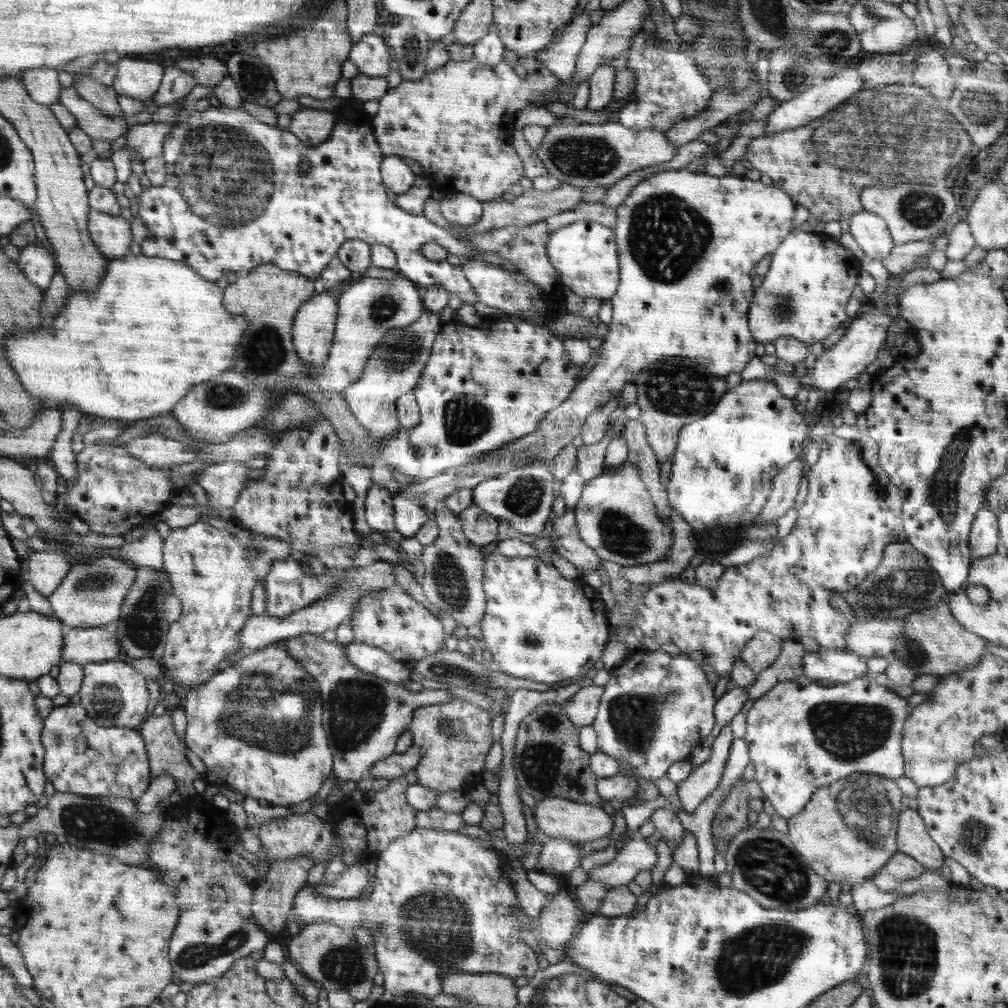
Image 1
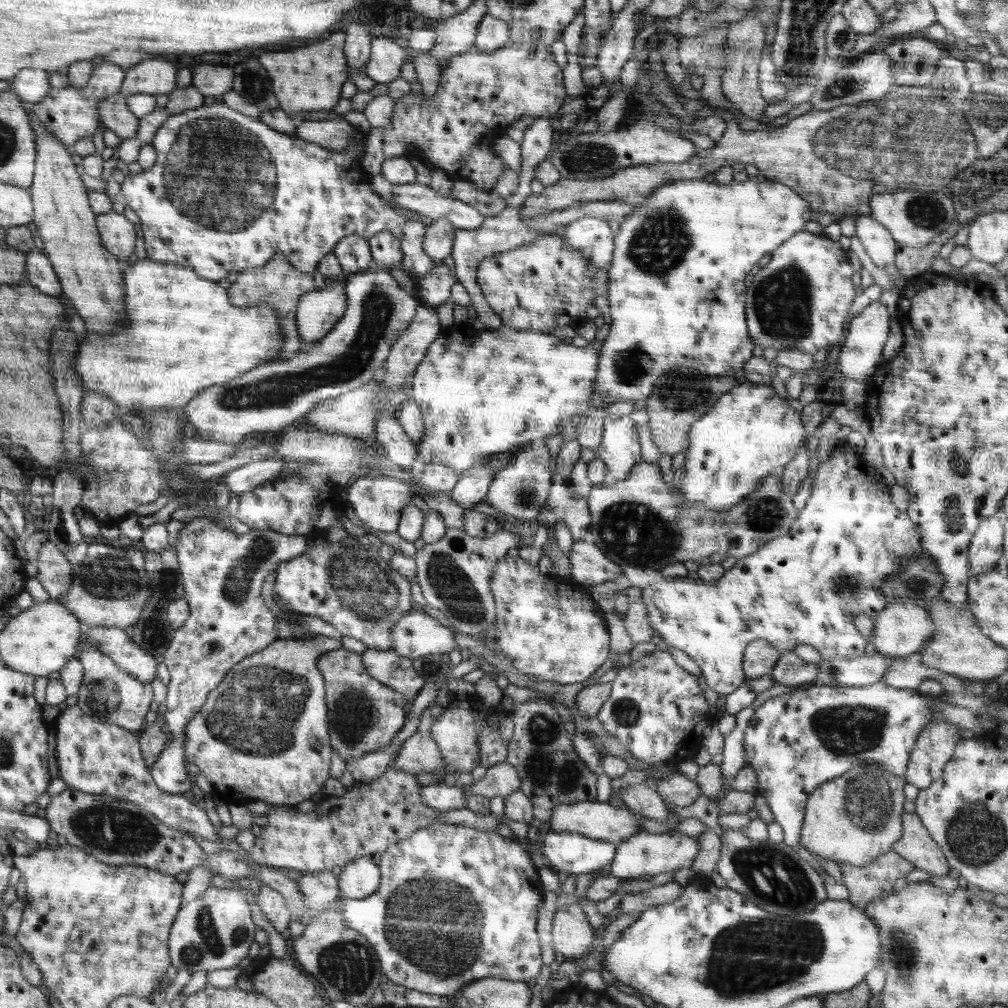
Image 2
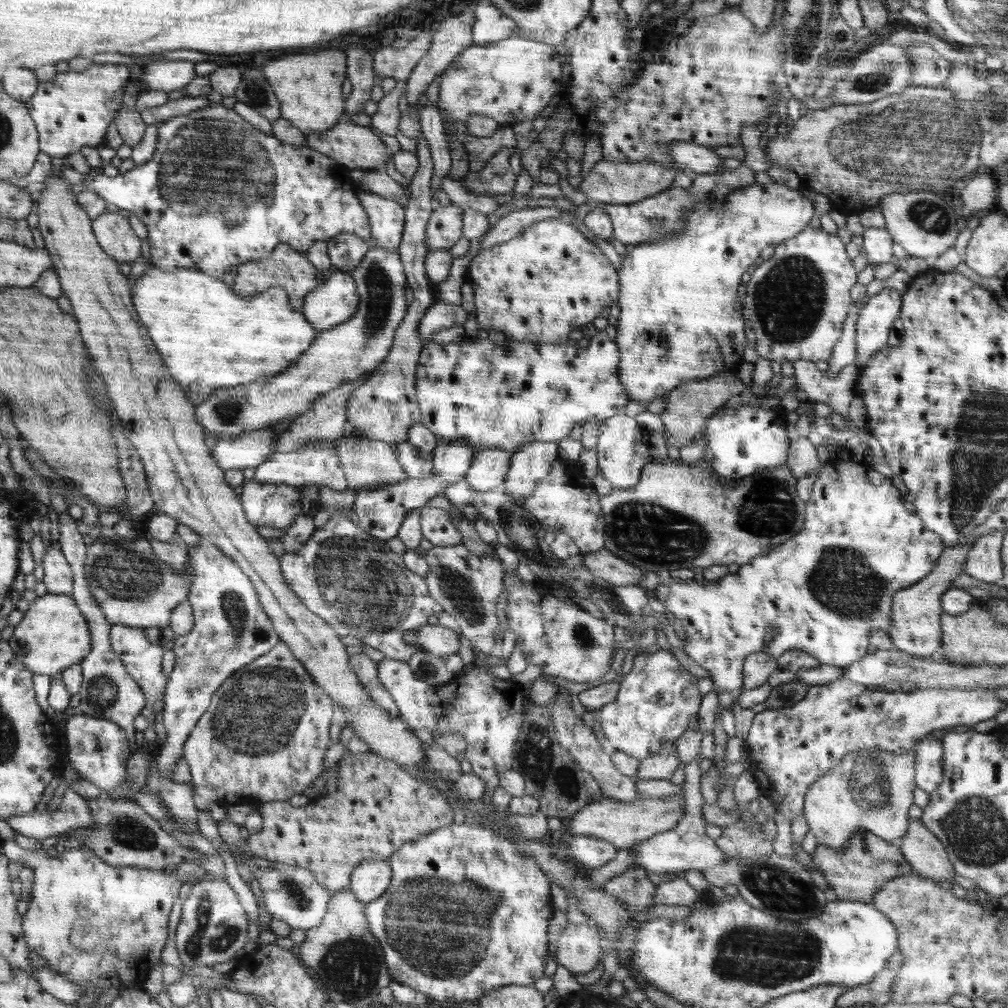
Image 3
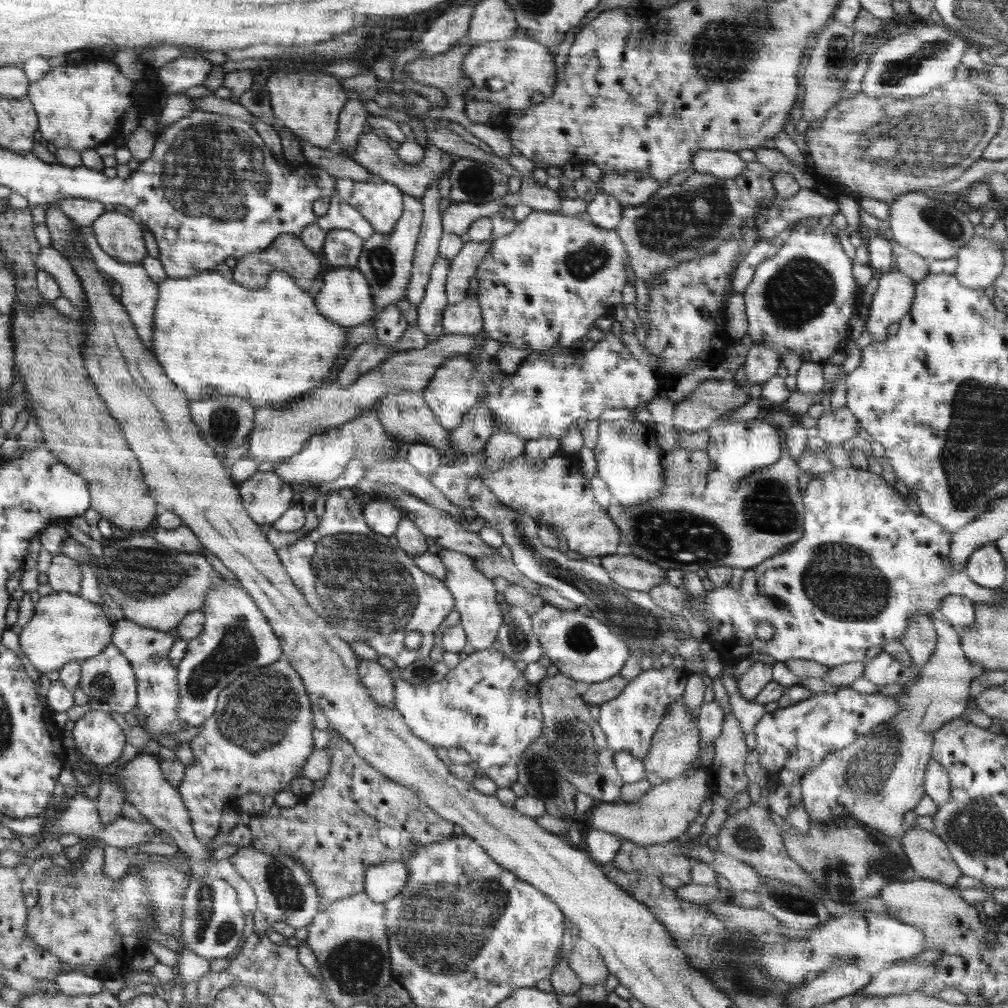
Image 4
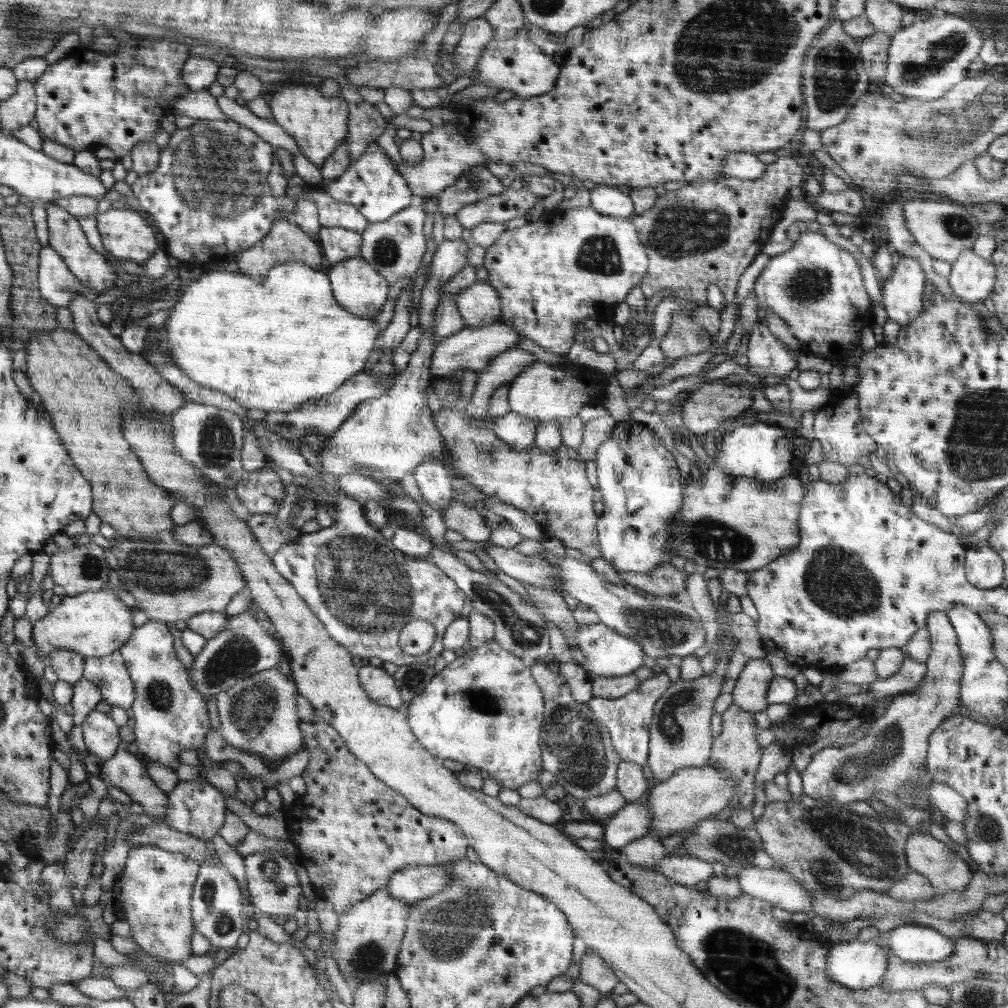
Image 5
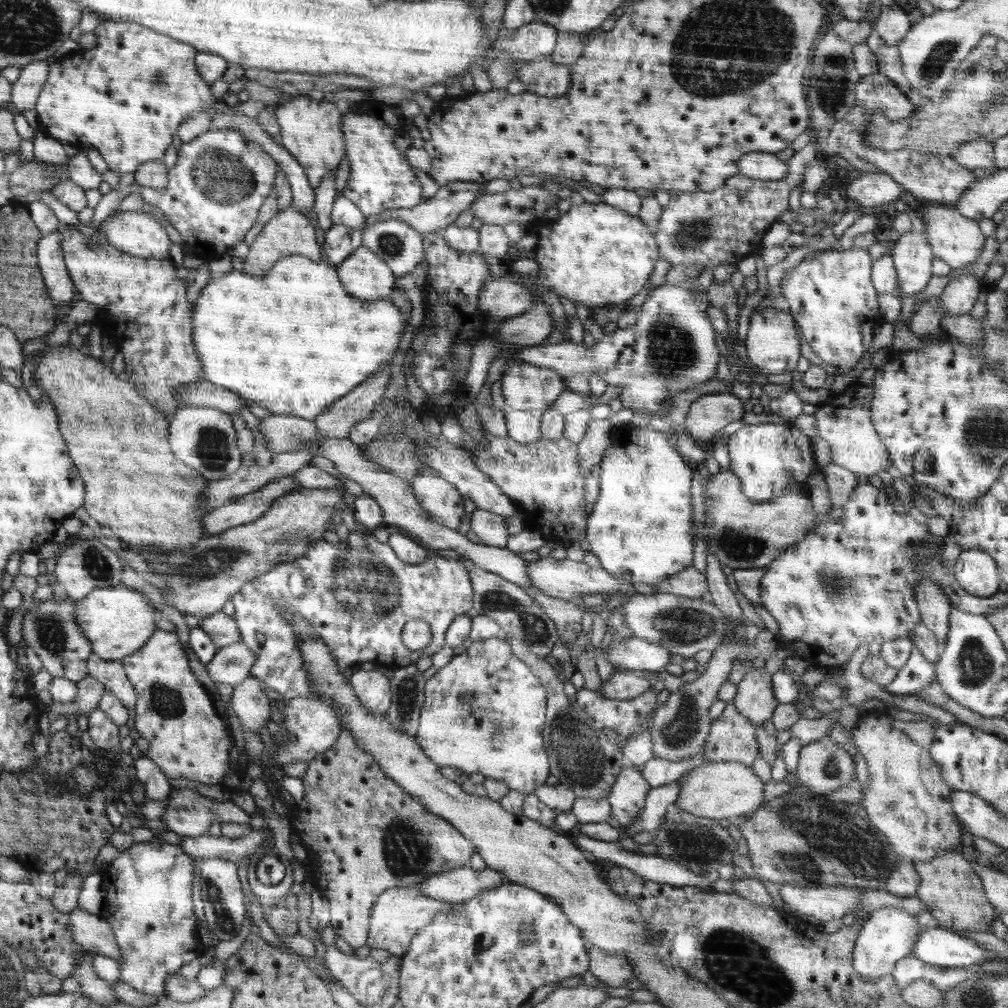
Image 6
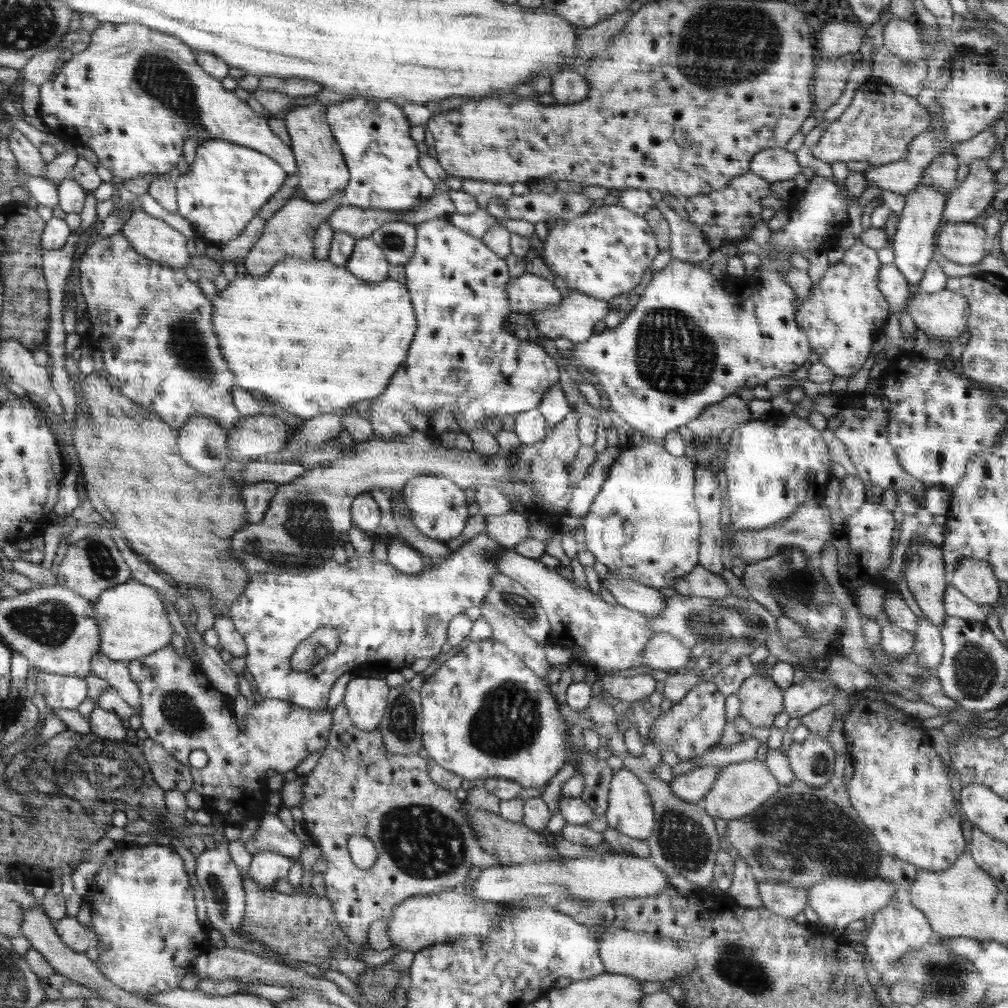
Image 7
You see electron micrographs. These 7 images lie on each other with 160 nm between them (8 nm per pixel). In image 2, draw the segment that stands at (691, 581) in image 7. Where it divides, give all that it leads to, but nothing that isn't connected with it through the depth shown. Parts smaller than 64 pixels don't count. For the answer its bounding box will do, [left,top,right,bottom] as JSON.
[569,538,623,587]

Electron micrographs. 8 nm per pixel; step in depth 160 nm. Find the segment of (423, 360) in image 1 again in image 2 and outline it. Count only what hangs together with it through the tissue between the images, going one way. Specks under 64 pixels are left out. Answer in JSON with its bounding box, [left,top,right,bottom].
[375,304,441,470]

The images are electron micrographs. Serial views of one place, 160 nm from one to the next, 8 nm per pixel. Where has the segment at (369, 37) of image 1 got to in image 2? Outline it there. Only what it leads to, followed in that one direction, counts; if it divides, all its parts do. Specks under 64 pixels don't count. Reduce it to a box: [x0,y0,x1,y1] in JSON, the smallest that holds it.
[365,38,414,84]

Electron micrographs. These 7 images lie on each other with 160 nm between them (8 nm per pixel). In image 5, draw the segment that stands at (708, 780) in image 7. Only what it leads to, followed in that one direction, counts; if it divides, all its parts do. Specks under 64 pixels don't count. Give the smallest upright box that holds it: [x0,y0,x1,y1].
[602,800,651,852]

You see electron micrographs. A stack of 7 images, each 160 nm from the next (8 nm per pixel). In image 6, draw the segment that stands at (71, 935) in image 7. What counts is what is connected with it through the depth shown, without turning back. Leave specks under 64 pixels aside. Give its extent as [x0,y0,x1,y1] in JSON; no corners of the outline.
[68,907,121,961]

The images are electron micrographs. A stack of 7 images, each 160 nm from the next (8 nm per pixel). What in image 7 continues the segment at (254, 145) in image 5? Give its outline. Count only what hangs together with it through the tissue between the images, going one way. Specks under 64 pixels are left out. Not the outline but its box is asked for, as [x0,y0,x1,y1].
[176,139,287,246]

